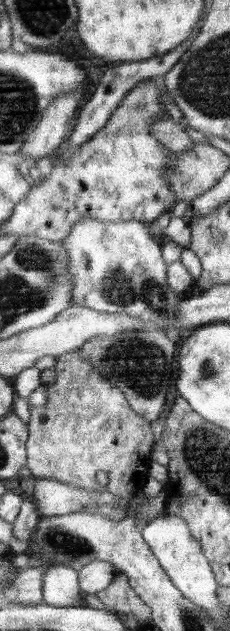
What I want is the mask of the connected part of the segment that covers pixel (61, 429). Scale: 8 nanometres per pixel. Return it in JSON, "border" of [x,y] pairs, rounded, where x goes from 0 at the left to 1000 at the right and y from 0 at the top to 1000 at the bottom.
{"border":[[[352,556],[257,563],[230,591],[230,610],[178,610],[204,623],[196,642],[126,648],[117,740],[135,753],[370,778],[483,778],[552,794],[630,769],[648,705],[665,705],[648,667],[570,648],[543,623],[370,572]]]}

